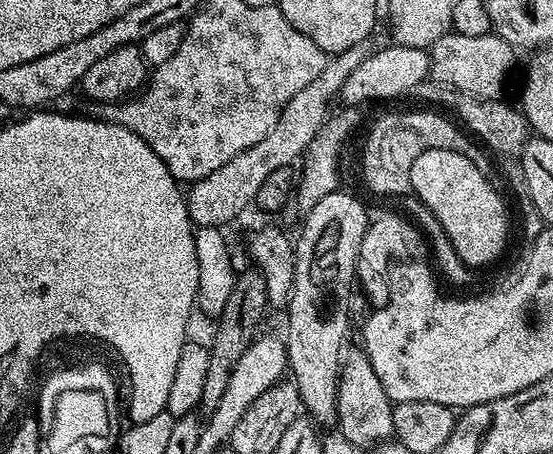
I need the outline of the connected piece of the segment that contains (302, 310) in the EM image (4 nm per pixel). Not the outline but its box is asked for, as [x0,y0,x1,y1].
[285,190,369,425]

